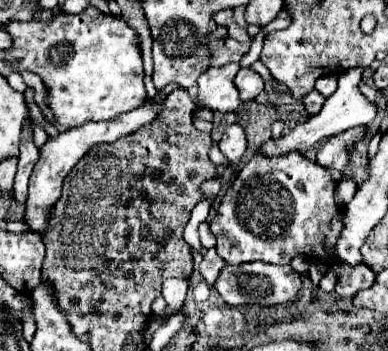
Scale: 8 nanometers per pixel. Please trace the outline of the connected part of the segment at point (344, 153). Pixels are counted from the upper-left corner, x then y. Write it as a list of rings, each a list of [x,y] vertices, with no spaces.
[[[356,126],[350,128],[338,136],[332,136],[330,140],[324,142],[324,146],[316,154],[316,162],[324,168],[336,168],[340,170],[342,166],[348,166],[350,162],[350,148],[358,142],[362,142],[368,136],[366,126]]]

